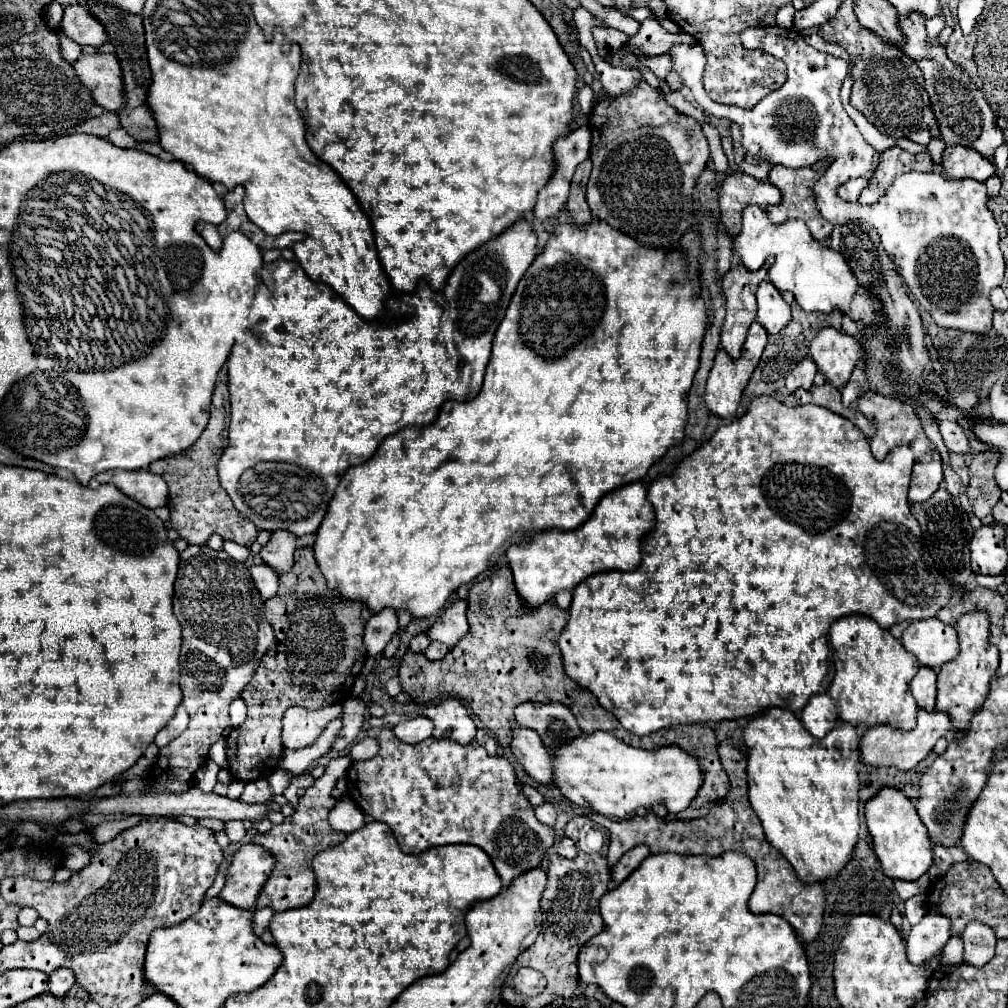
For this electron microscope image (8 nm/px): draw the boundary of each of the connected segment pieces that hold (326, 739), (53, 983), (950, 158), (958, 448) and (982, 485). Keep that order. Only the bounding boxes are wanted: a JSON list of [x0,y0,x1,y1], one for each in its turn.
[[279,718,341,774],[49,968,75,998],[941,146,995,182],[939,422,969,454],[965,450,1001,524]]

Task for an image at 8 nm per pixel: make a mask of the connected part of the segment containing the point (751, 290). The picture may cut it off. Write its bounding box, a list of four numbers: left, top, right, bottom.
[721,256,775,358]

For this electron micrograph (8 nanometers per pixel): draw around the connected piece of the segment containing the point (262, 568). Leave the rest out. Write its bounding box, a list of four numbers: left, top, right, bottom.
[251,564,279,600]

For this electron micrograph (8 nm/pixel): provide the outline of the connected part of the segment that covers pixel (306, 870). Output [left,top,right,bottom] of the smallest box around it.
[253,756,351,912]

